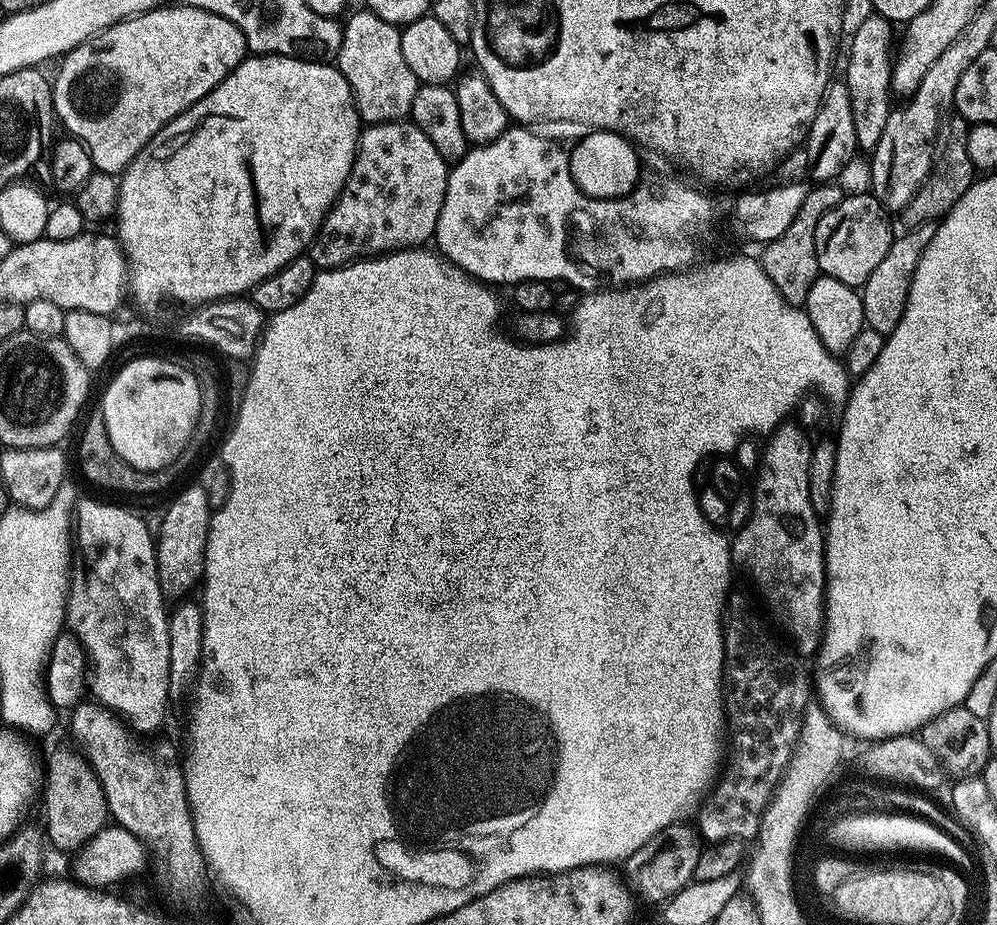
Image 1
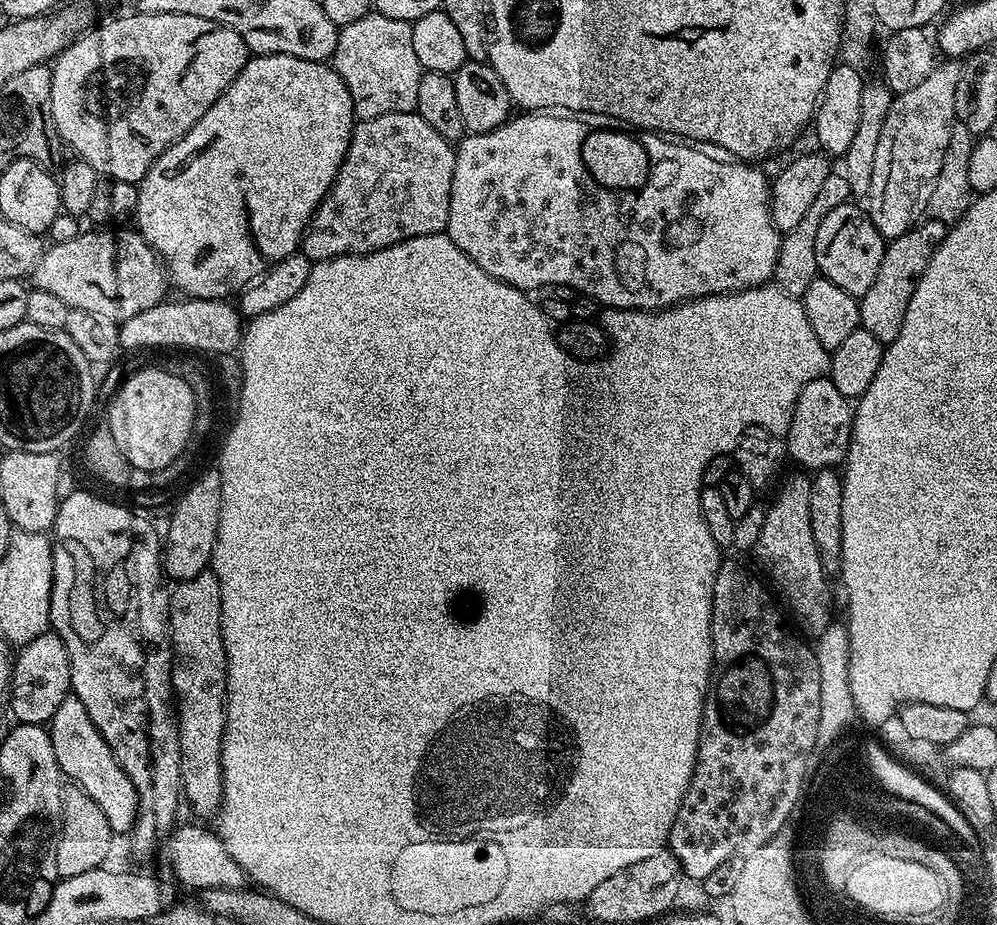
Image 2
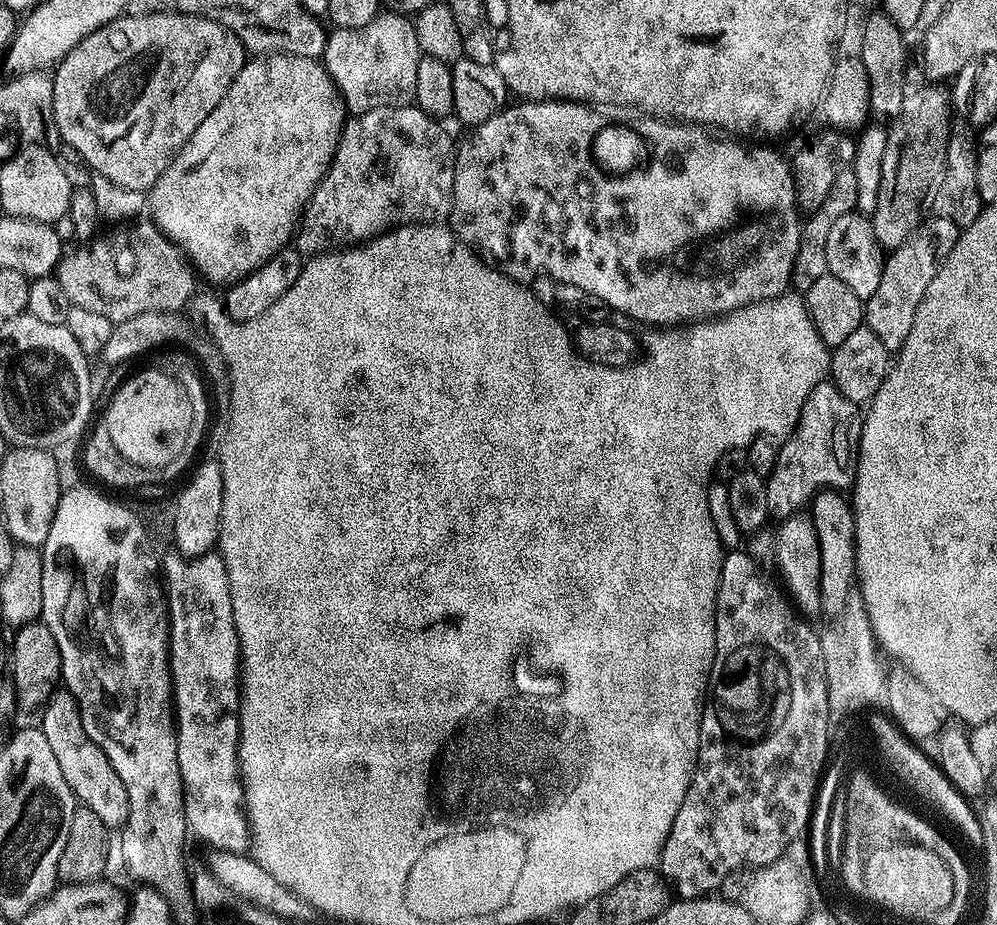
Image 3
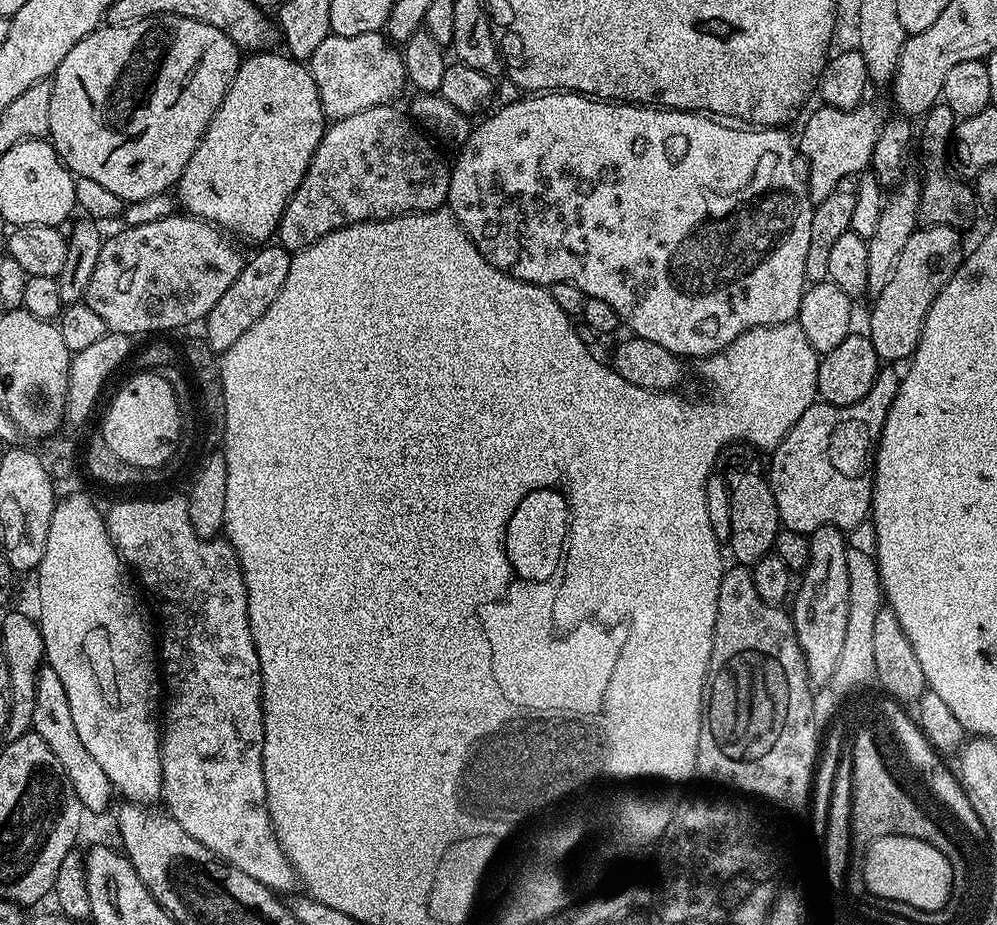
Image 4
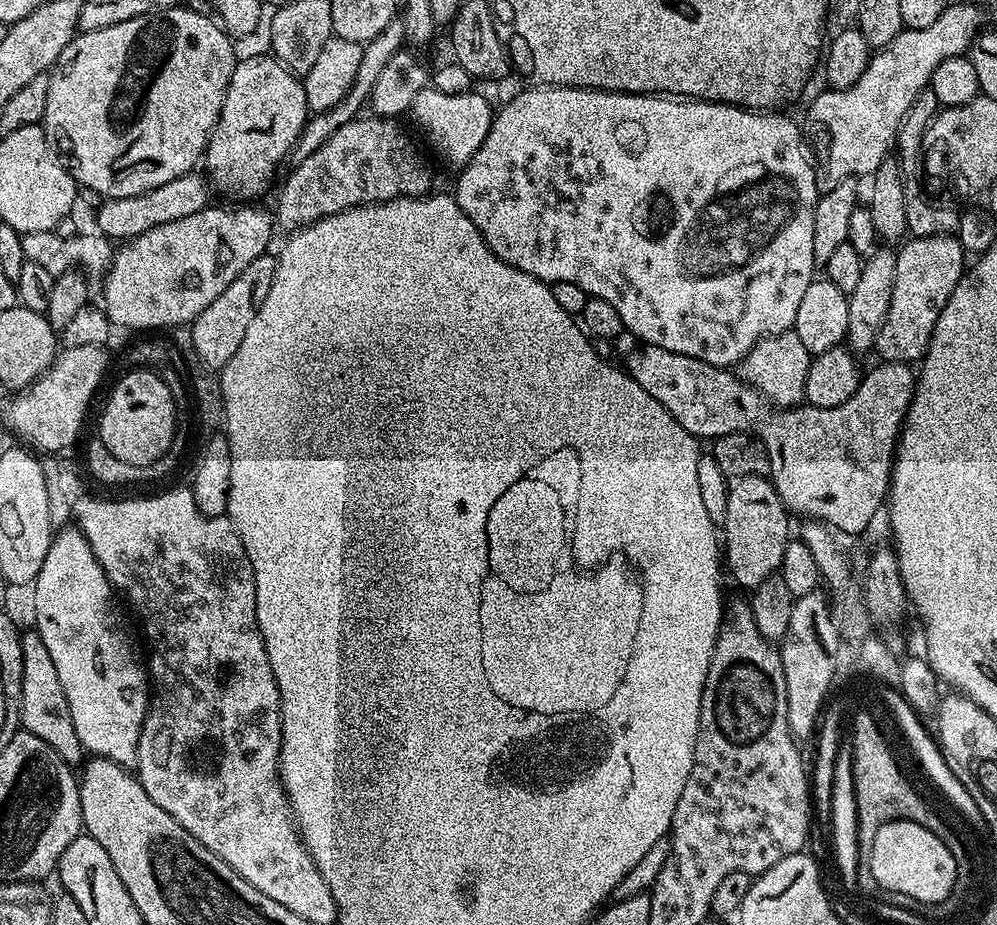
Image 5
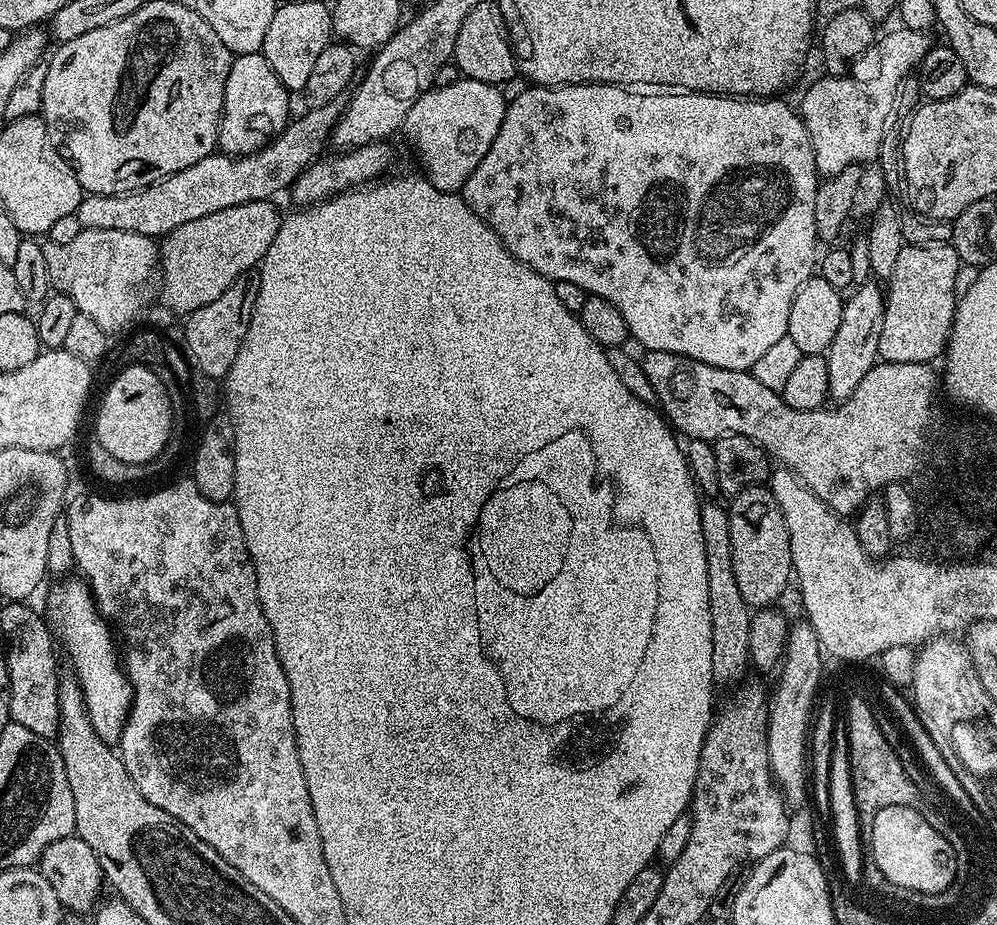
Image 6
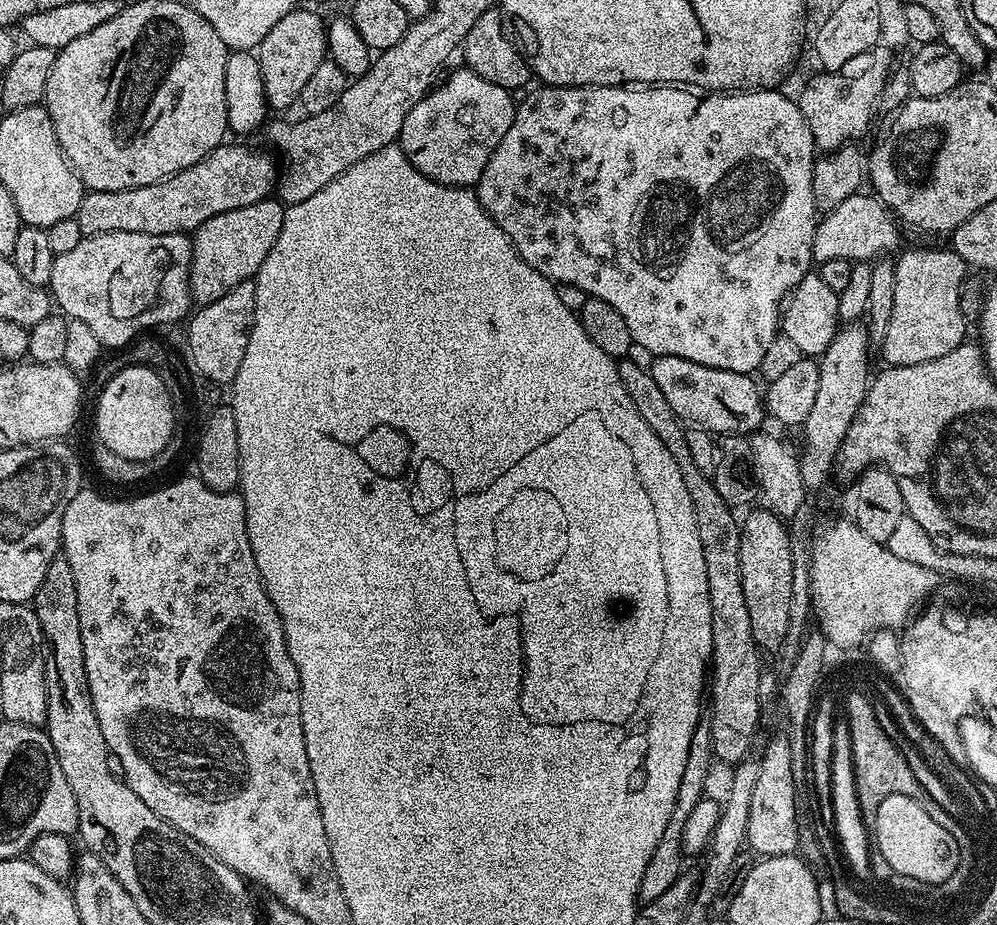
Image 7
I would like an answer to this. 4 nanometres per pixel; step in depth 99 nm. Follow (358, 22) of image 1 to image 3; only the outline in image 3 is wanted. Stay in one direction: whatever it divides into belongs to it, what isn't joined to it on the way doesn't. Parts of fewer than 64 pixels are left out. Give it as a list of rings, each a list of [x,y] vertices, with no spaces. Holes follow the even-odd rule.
[[[388,10],[361,28],[333,27],[324,41],[322,63],[340,91],[345,109],[349,113],[359,114],[366,110],[378,110],[382,106],[398,108],[407,105],[414,97],[414,81],[418,75],[421,55],[415,23],[407,15]]]

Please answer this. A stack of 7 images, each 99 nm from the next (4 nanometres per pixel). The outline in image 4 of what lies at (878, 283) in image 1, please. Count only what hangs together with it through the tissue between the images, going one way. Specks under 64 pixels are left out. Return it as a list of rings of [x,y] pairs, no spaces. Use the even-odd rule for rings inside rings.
[[[934,224],[917,227],[916,233],[906,242],[902,254],[898,254],[898,266],[894,266],[894,278],[882,294],[871,301],[872,313],[868,316],[866,334],[870,342],[874,342],[874,350],[881,361],[907,361],[912,351],[918,346],[922,326],[926,322],[926,314],[938,298],[942,286],[950,282],[950,278],[958,270],[962,259],[960,252],[961,233],[950,226]]]

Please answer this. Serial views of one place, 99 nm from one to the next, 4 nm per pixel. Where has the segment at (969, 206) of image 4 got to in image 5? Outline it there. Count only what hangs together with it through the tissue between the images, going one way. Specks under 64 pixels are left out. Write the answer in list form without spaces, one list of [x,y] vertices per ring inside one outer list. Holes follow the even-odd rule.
[[[931,86],[924,88],[920,97],[912,103],[912,108],[909,110],[907,116],[904,117],[904,123],[902,125],[903,139],[898,144],[900,170],[904,173],[904,209],[906,210],[906,222],[908,223],[908,232],[913,237],[946,236],[955,233],[960,227],[960,212],[957,209],[943,208],[940,204],[931,204],[928,201],[928,196],[924,193],[924,180],[926,181],[924,157],[919,147],[912,148],[912,144],[919,145],[923,141],[924,132],[928,129],[928,123],[936,117],[937,111],[938,105],[934,90]]]

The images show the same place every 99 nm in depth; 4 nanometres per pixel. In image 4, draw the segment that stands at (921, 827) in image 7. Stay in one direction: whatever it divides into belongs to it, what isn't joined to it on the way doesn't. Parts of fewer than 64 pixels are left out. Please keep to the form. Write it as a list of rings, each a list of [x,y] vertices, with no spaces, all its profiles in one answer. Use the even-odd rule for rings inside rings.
[[[904,836],[900,840],[878,838],[867,850],[865,858],[865,883],[876,892],[896,896],[921,907],[936,908],[948,892],[948,865],[940,856],[921,840]]]

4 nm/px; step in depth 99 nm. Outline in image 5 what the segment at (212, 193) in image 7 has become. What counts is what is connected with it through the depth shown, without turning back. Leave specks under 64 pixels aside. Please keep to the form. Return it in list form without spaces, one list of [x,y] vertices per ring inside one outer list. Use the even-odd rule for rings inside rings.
[[[397,18],[390,22],[390,26],[386,26],[386,30],[382,30],[382,34],[370,38],[367,44],[363,45],[362,62],[358,64],[358,74],[354,76],[350,90],[344,95],[342,102],[330,106],[330,110],[309,115],[304,129],[300,131],[300,136],[296,139],[296,146],[290,153],[291,159],[294,158],[293,161],[299,162],[310,158],[310,154],[314,154],[314,150],[318,150],[318,146],[322,146],[322,142],[326,142],[326,138],[330,138],[330,134],[334,134],[334,130],[342,130],[342,126],[346,126],[346,122],[357,119],[365,111],[366,105],[372,99],[374,82],[378,82],[378,74],[382,74],[386,62],[390,62],[390,58],[394,58],[394,54],[401,52],[405,44],[404,22],[403,19]],[[193,170],[184,176],[174,178],[174,182],[166,182],[166,186],[158,186],[146,194],[138,194],[130,198],[105,199],[104,204],[96,212],[95,231],[108,237],[112,242],[127,242],[141,236],[146,230],[154,230],[154,226],[162,226],[166,222],[174,222],[178,218],[186,218],[190,214],[200,212],[209,207],[208,188],[210,184],[199,171]]]

